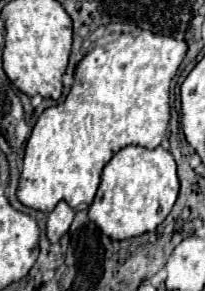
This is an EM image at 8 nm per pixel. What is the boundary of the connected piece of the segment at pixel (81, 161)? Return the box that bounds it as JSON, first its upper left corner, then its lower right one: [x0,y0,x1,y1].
[17,31,187,213]

